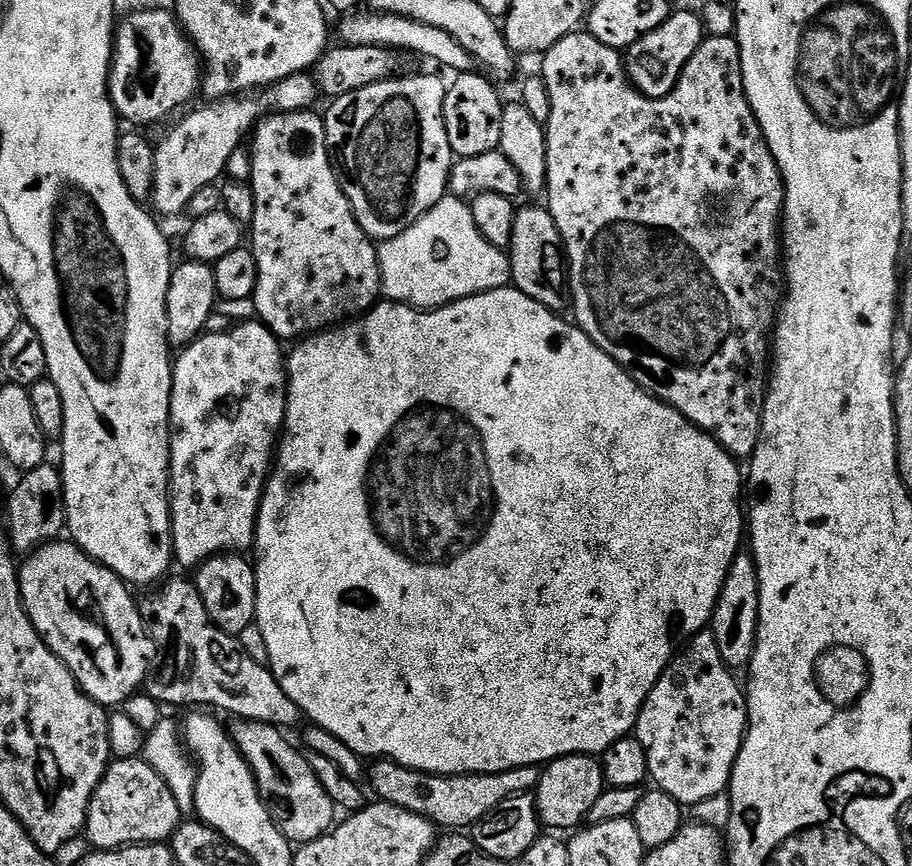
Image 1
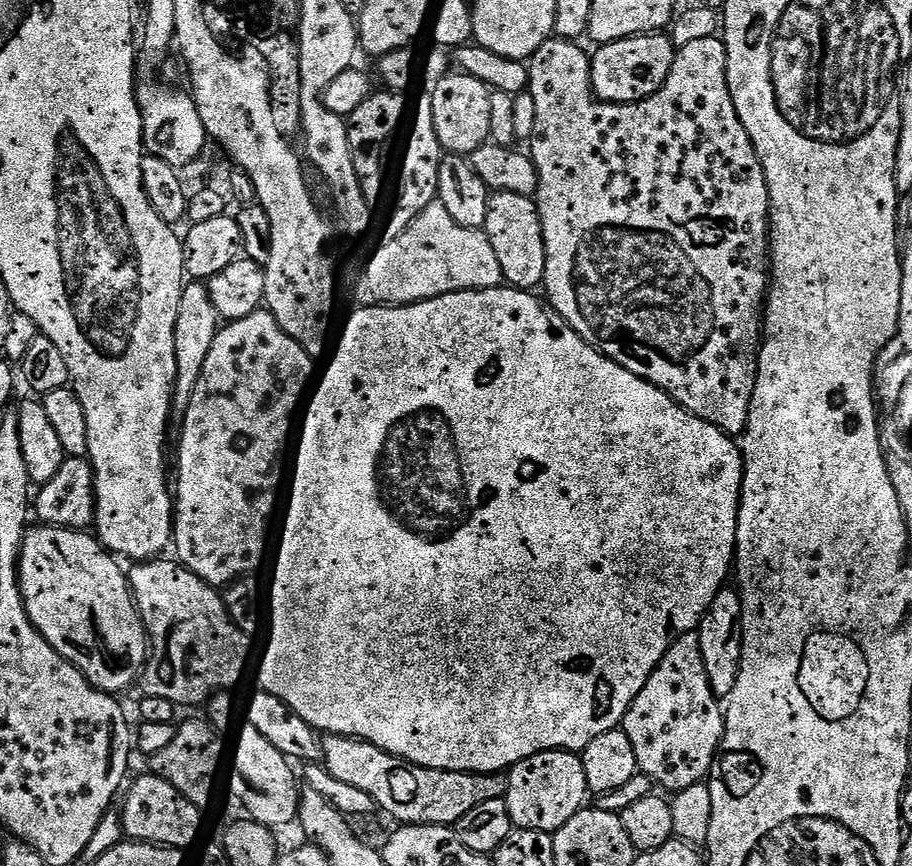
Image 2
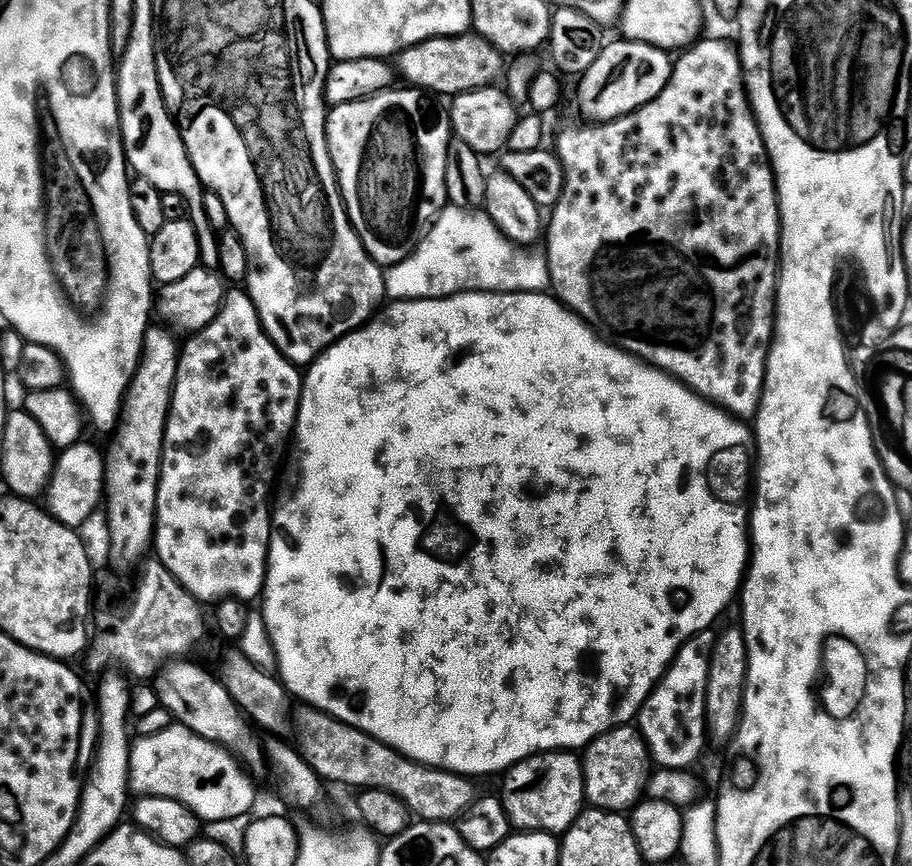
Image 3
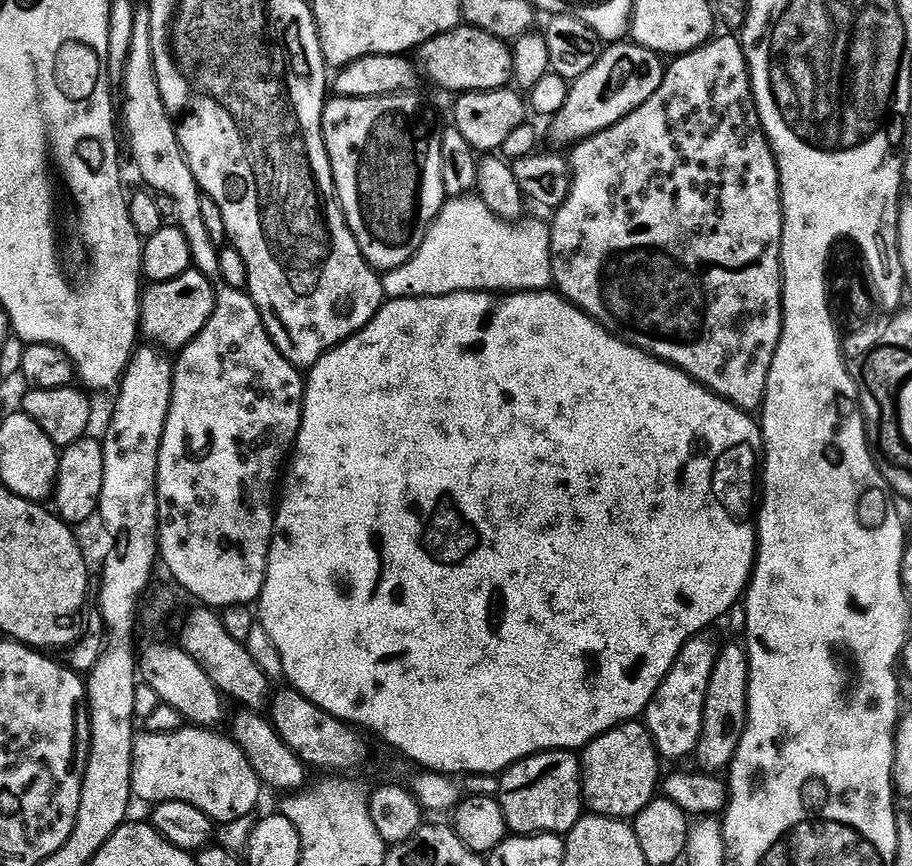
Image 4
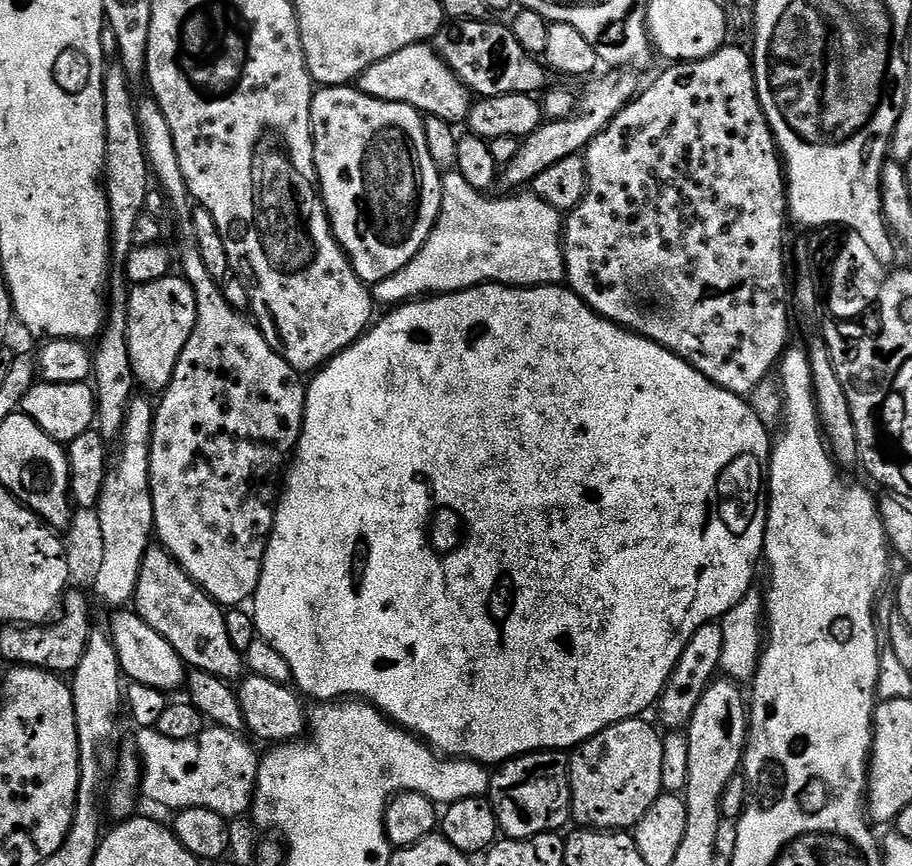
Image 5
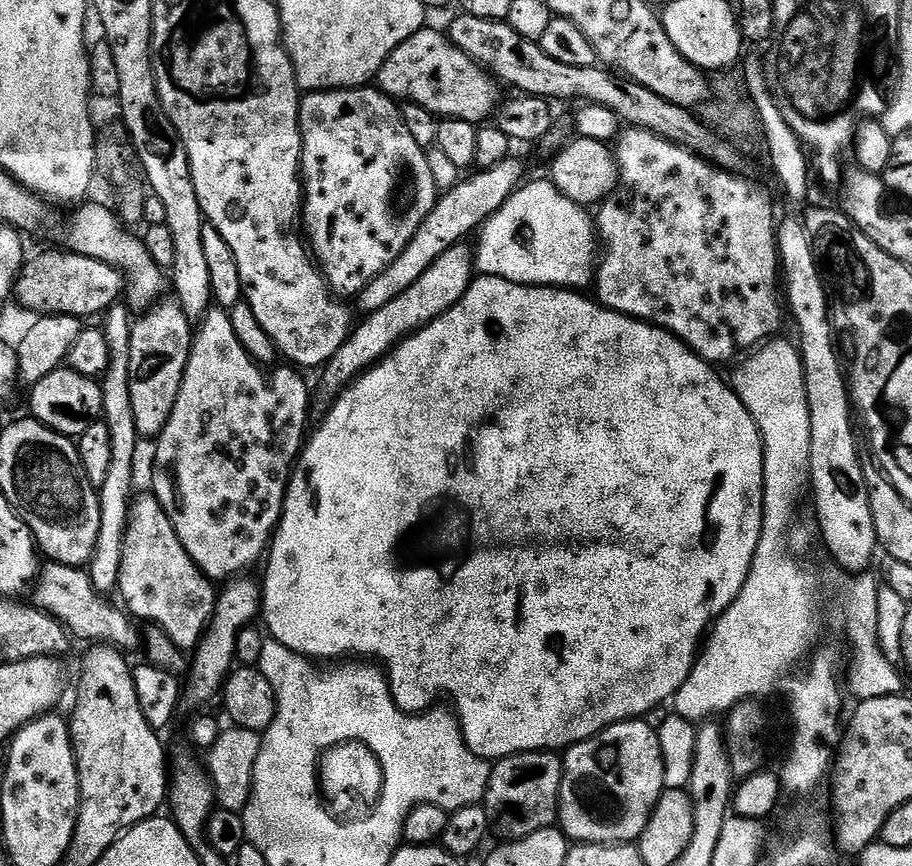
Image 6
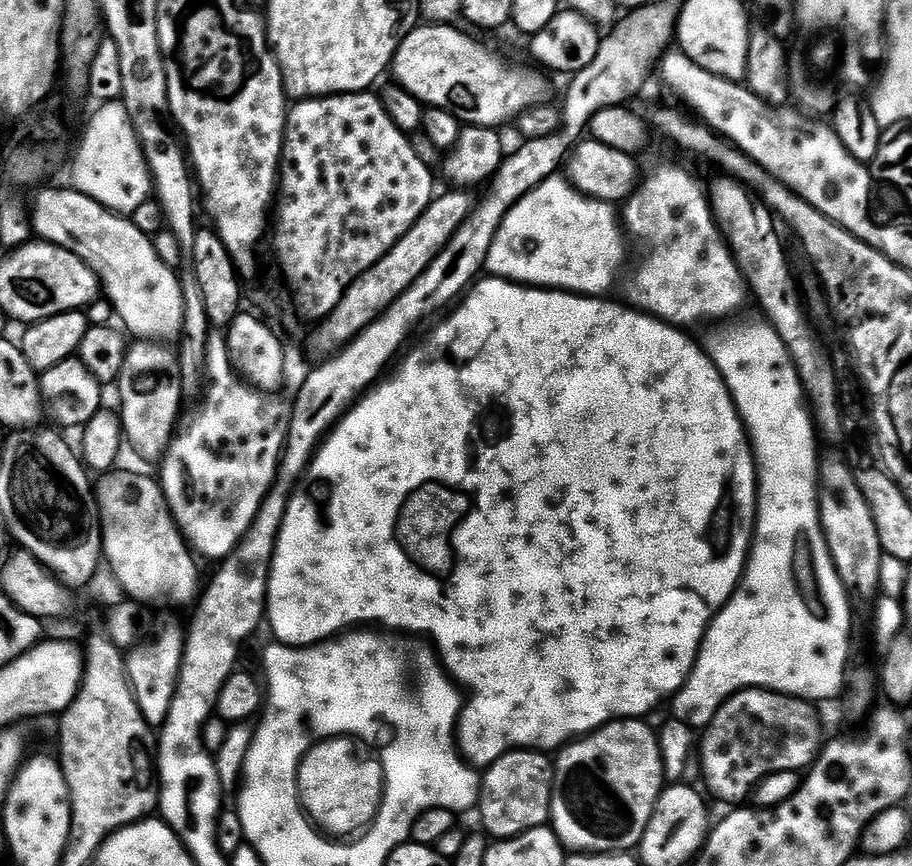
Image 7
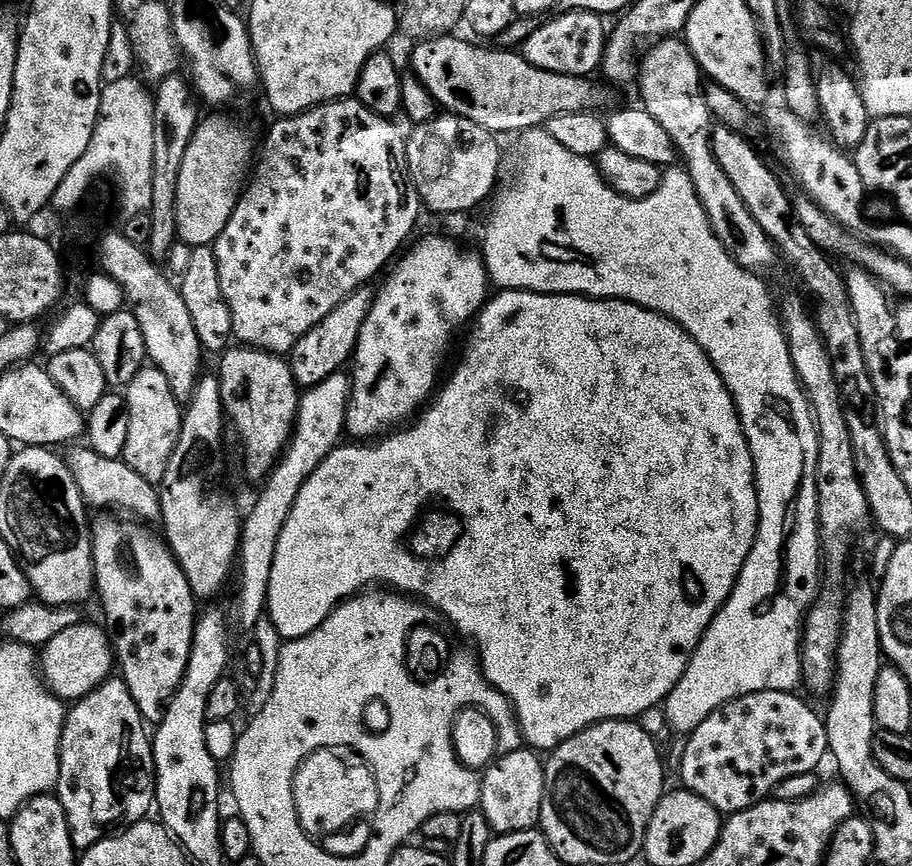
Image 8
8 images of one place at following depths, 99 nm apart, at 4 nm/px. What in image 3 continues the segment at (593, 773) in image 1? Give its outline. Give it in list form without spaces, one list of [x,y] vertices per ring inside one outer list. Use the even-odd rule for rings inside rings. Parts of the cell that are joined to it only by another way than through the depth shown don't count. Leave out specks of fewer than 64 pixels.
[[[571,751],[542,752],[532,756],[509,768],[503,780],[503,806],[513,829],[563,834],[585,811],[584,766],[581,757]]]

